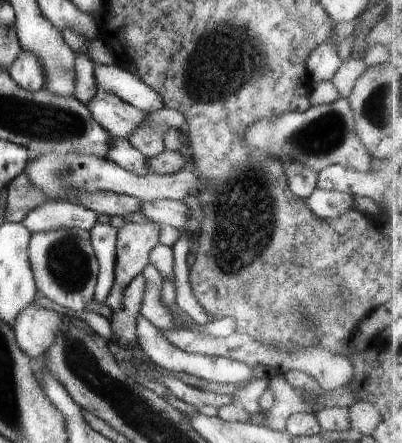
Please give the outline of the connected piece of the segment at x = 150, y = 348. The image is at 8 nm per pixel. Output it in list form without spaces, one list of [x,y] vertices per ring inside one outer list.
[[[137,316],[135,331],[137,343],[151,363],[161,370],[169,372],[183,372],[195,378],[201,378],[207,382],[216,384],[237,384],[237,382],[245,382],[245,380],[254,380],[266,376],[274,376],[277,373],[282,373],[280,370],[273,370],[263,364],[255,364],[255,366],[247,366],[245,362],[231,360],[226,357],[213,355],[199,355],[183,352],[175,346],[171,346],[165,338],[161,338],[161,332],[153,327],[151,322],[148,322],[143,316]]]

